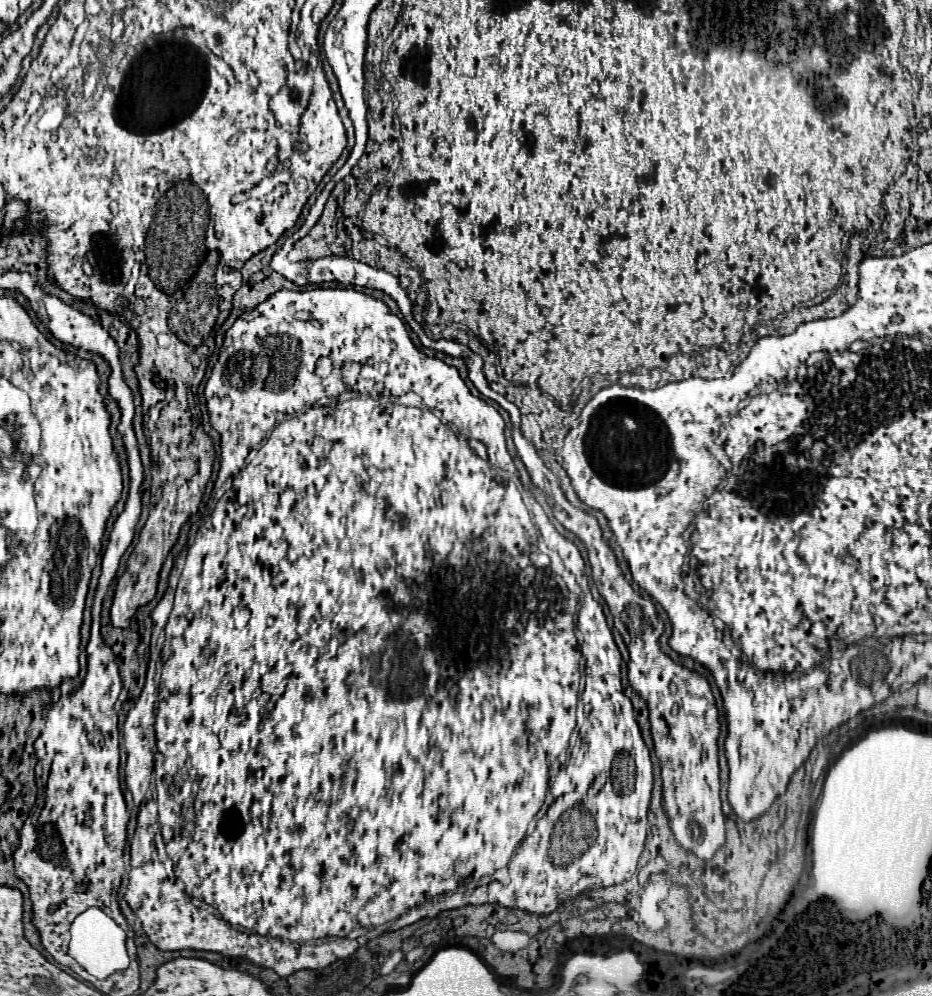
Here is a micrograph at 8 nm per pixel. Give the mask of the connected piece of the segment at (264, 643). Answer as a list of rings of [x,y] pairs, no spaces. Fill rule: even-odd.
[[[314,288],[314,290],[298,290],[298,292],[280,290],[280,292],[276,292],[274,296],[270,296],[266,302],[258,304],[254,310],[244,312],[244,314],[232,324],[232,328],[226,332],[220,358],[218,358],[216,366],[212,368],[212,376],[210,376],[208,382],[206,382],[204,394],[206,394],[206,406],[208,406],[208,410],[210,410],[210,422],[212,422],[212,426],[220,432],[222,462],[220,462],[220,472],[218,472],[218,480],[215,482],[215,487],[220,488],[220,486],[222,486],[228,478],[232,478],[232,476],[236,476],[236,478],[234,478],[234,486],[218,500],[216,510],[212,512],[210,520],[204,522],[204,524],[200,526],[194,544],[188,548],[184,570],[182,570],[182,565],[178,567],[184,560],[177,561],[177,567],[175,567],[174,570],[172,570],[172,574],[170,574],[168,590],[166,590],[164,598],[158,602],[158,606],[156,606],[154,612],[152,612],[152,620],[154,620],[152,654],[154,654],[154,656],[152,656],[150,670],[148,670],[148,674],[150,674],[150,676],[148,676],[148,684],[144,686],[144,690],[142,690],[142,694],[140,694],[136,706],[128,712],[128,718],[126,718],[126,722],[124,722],[124,746],[126,746],[126,752],[128,752],[128,762],[126,762],[126,784],[128,784],[128,788],[130,788],[132,796],[134,796],[134,804],[138,804],[138,808],[140,808],[140,812],[138,812],[138,828],[136,828],[134,838],[132,838],[132,870],[130,870],[130,884],[128,884],[128,890],[126,890],[124,898],[126,898],[126,902],[130,904],[130,908],[134,910],[134,914],[140,918],[142,928],[144,928],[144,932],[148,934],[148,938],[150,938],[160,950],[186,950],[186,948],[210,950],[210,952],[220,952],[220,954],[232,956],[232,958],[246,958],[246,960],[250,960],[250,962],[256,964],[256,966],[274,970],[278,976],[290,976],[292,972],[302,970],[302,968],[320,970],[320,968],[324,968],[324,966],[336,962],[338,958],[348,958],[354,950],[365,945],[369,940],[378,937],[378,931],[373,929],[368,931],[364,936],[356,938],[356,940],[334,938],[334,940],[330,940],[330,942],[318,942],[316,948],[314,948],[314,944],[308,944],[308,940],[316,940],[316,938],[346,936],[346,934],[348,934],[350,930],[354,930],[356,926],[380,926],[380,924],[384,924],[384,922],[394,920],[394,918],[400,916],[400,918],[396,920],[396,930],[398,930],[398,928],[404,928],[404,926],[408,926],[408,924],[414,924],[414,922],[420,920],[420,918],[433,918],[445,910],[450,910],[450,908],[460,908],[460,906],[466,906],[466,904],[484,904],[484,902],[492,902],[492,900],[498,902],[500,906],[506,906],[506,908],[520,908],[520,910],[528,910],[528,912],[532,912],[532,914],[550,914],[550,912],[554,912],[554,910],[558,908],[560,902],[562,904],[566,901],[562,900],[562,896],[566,896],[566,894],[570,892],[570,888],[572,888],[574,884],[578,884],[578,880],[580,880],[582,876],[596,876],[598,882],[600,882],[602,886],[614,886],[614,884],[620,884],[620,882],[628,880],[628,878],[636,872],[638,858],[640,858],[640,854],[642,854],[642,850],[644,850],[644,840],[646,840],[646,832],[648,832],[648,806],[650,806],[650,794],[652,794],[652,762],[650,762],[650,754],[648,754],[648,748],[646,748],[646,744],[644,744],[644,740],[642,740],[642,734],[640,734],[640,728],[638,728],[638,720],[636,720],[636,712],[634,712],[630,700],[622,694],[622,684],[620,684],[620,662],[622,662],[622,656],[620,656],[620,652],[618,652],[618,648],[616,648],[616,644],[614,644],[614,638],[612,638],[610,628],[606,626],[606,618],[604,618],[604,612],[602,612],[600,604],[592,598],[592,594],[590,594],[590,590],[588,590],[588,578],[586,578],[586,574],[584,574],[584,560],[582,560],[582,556],[580,556],[580,550],[576,548],[574,542],[566,540],[564,536],[560,536],[560,534],[556,532],[556,528],[552,526],[552,522],[550,522],[548,516],[544,514],[542,506],[534,506],[534,524],[536,524],[536,528],[540,530],[540,536],[544,538],[544,542],[546,542],[548,548],[552,548],[552,550],[556,550],[556,552],[560,554],[560,558],[562,558],[562,562],[564,562],[564,568],[576,576],[576,580],[578,580],[578,584],[580,584],[580,588],[582,588],[582,600],[580,600],[578,622],[576,622],[578,630],[580,630],[582,636],[584,636],[582,654],[578,647],[578,642],[576,642],[576,636],[574,636],[574,620],[572,620],[574,614],[576,614],[576,608],[578,608],[578,600],[576,600],[576,596],[572,596],[572,594],[568,592],[568,588],[564,586],[564,582],[550,570],[550,558],[544,556],[544,554],[536,554],[536,546],[534,546],[536,528],[534,528],[534,524],[530,522],[528,510],[526,510],[526,506],[524,506],[524,502],[522,502],[522,496],[520,496],[516,484],[514,484],[512,480],[502,480],[500,476],[494,476],[494,472],[492,472],[492,468],[490,468],[490,464],[492,464],[492,466],[496,466],[496,468],[502,468],[502,470],[508,470],[508,472],[514,472],[514,474],[516,474],[516,466],[514,466],[516,461],[514,458],[516,457],[519,459],[517,456],[512,456],[507,449],[506,438],[504,438],[504,420],[502,420],[502,416],[498,414],[498,410],[496,410],[494,406],[486,404],[484,400],[472,396],[470,390],[468,390],[468,386],[464,384],[464,380],[460,378],[460,374],[458,374],[458,370],[456,370],[454,366],[448,366],[448,364],[442,362],[440,358],[430,358],[430,356],[426,356],[424,352],[420,352],[420,350],[412,344],[412,340],[410,340],[410,336],[408,336],[408,330],[404,328],[402,320],[400,320],[396,314],[392,314],[390,308],[388,308],[382,300],[376,300],[376,298],[368,296],[368,294],[356,292],[354,288]],[[316,362],[316,371],[319,376],[328,376],[331,371],[332,376],[338,376],[338,390],[336,390],[338,396],[344,392],[342,375],[343,377],[359,377],[361,370],[360,364],[366,366],[366,376],[360,378],[360,384],[364,386],[364,389],[361,389],[359,386],[359,379],[353,387],[355,392],[360,393],[360,397],[356,397],[356,393],[353,391],[346,391],[339,397],[338,401],[348,400],[348,402],[338,402],[338,404],[332,404],[332,406],[328,408],[328,398],[322,398],[322,396],[328,396],[328,392],[334,392],[334,390],[330,390],[330,386],[334,386],[334,384],[332,384],[330,380],[320,380],[320,378],[316,378],[316,372],[314,372],[314,364],[316,364]],[[410,390],[416,392],[416,394],[422,398],[422,402],[424,402],[430,410],[438,410],[438,412],[442,414],[442,420],[444,420],[448,426],[442,424],[442,422],[440,422],[430,410],[426,410],[426,408],[406,408],[405,405],[393,403],[391,401],[391,399],[400,397],[400,394],[410,392]],[[266,436],[268,436],[268,442],[262,446],[262,450],[256,454],[256,458],[244,468],[244,462],[246,462],[248,452],[250,452],[252,448],[260,446],[260,442],[262,442]],[[464,438],[468,438],[468,440],[470,440],[470,438],[480,440],[480,442],[486,446],[486,450],[488,450],[488,462],[490,462],[490,464],[488,464],[486,460],[482,460],[482,458],[468,446],[468,442],[466,442]],[[164,626],[166,626],[166,642],[164,642],[164,648],[162,648],[162,662],[164,662],[164,666],[162,666],[162,692],[160,692],[160,706],[158,706],[154,726],[154,708],[156,708],[156,682],[154,682],[156,666],[154,666],[154,664],[158,662],[158,654],[160,654],[160,642],[158,642],[158,640],[160,640],[160,636],[164,634]],[[582,656],[586,658],[586,670],[584,670],[584,674],[586,674],[586,686],[584,686],[584,694],[582,694],[584,712],[586,712],[586,722],[584,722],[582,728],[580,728],[580,744],[578,744],[578,752],[580,752],[580,754],[578,754],[578,760],[576,760],[576,764],[570,764],[570,768],[574,768],[574,778],[571,778],[571,782],[574,787],[573,791],[576,792],[576,794],[564,794],[564,796],[556,798],[556,800],[548,806],[546,814],[538,818],[534,832],[528,834],[528,836],[524,836],[524,834],[526,834],[526,828],[528,828],[528,824],[530,824],[530,820],[536,816],[536,812],[538,812],[540,806],[544,804],[544,798],[546,798],[548,788],[550,788],[550,778],[552,778],[552,774],[560,770],[560,766],[564,764],[566,754],[568,754],[568,740],[570,740],[570,734],[572,734],[572,730],[574,730],[574,726],[576,726],[576,700],[578,700],[578,680],[580,680],[578,662],[580,662]],[[158,820],[160,820],[160,824],[162,824],[162,836],[164,836],[164,842],[166,842],[168,856],[170,856],[170,860],[174,862],[174,874],[176,874],[174,880],[164,880],[164,874],[160,872],[160,870],[162,870],[162,862],[160,862],[160,858],[158,858],[158,850],[156,850],[156,842],[154,842],[154,836],[156,836],[156,832],[160,830],[160,826],[157,824]],[[250,836],[252,836],[252,840],[254,840],[256,852],[270,852],[270,850],[272,850],[270,856],[264,856],[264,854],[260,856],[260,854],[256,854],[256,852],[244,852],[244,846],[252,846],[250,842],[246,842],[246,838],[250,838]],[[506,864],[508,864],[508,872],[510,872],[510,882],[508,882],[508,884],[490,880],[486,886],[476,886],[476,884],[480,882],[480,878],[494,874],[498,868],[502,868],[502,866],[506,866]],[[460,886],[476,886],[476,888],[466,890],[466,892],[454,892],[454,890],[460,888]],[[226,920],[228,920],[232,926],[242,926],[242,928],[250,930],[250,932],[256,932],[256,934],[246,934],[246,932],[234,930]]]

